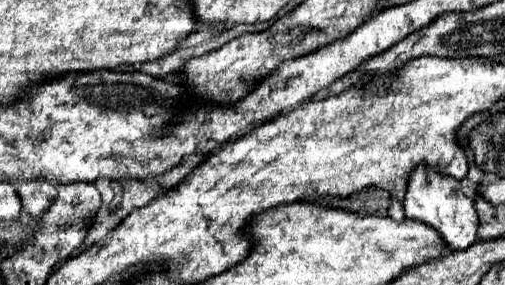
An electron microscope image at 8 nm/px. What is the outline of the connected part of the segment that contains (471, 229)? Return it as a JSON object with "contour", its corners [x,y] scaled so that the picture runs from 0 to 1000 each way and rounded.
{"contour":[[[830,572],[806,635],[806,677],[802,677],[802,754],[806,768],[830,768],[869,811],[877,846],[893,874],[925,874],[929,860],[941,853],[945,825],[945,747],[941,719],[929,691],[917,684],[913,649],[905,628],[893,628],[889,614],[869,614],[850,600],[846,572]]]}

